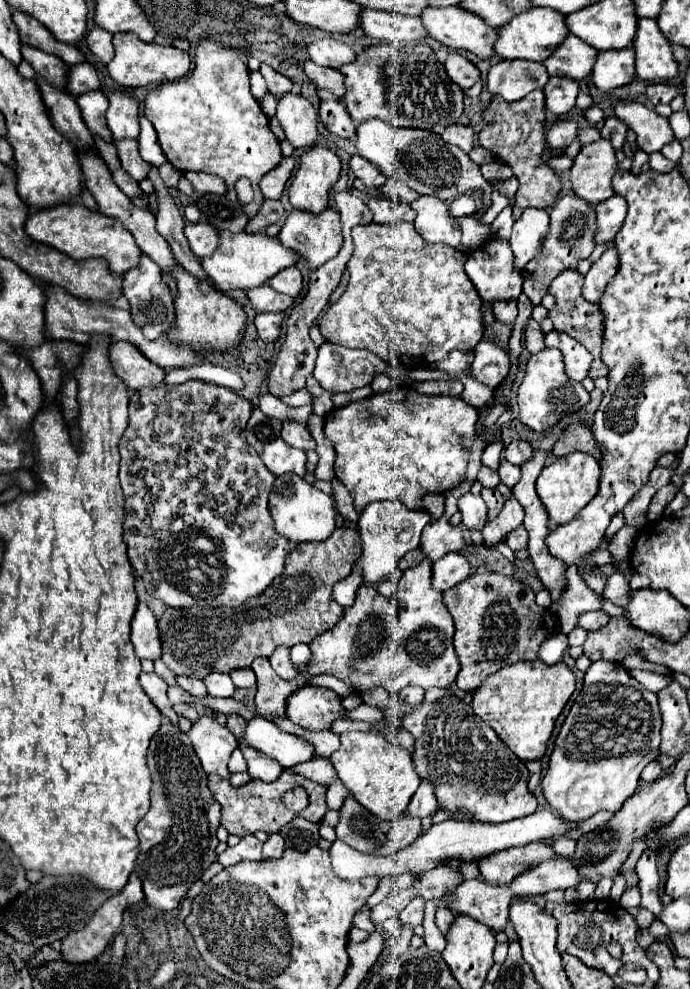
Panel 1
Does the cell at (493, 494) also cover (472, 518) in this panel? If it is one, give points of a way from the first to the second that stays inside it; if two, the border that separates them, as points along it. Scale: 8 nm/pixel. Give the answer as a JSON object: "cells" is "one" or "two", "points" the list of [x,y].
{"cells":"two","points":[[480,494],[483,498],[483,501],[486,503],[488,509],[487,522]]}

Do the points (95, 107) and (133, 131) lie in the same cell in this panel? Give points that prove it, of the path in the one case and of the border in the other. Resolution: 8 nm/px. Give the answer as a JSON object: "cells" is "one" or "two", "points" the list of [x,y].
{"cells":"two","points":[[108,96],[106,122],[107,127],[111,130],[112,142]]}

